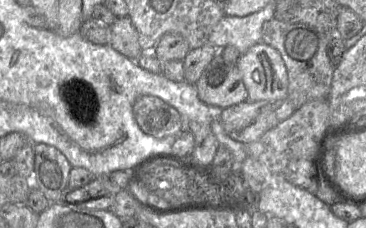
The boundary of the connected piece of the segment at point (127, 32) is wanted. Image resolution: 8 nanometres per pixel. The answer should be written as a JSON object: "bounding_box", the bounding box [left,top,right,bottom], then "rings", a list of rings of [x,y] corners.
{"bounding_box":[109,17,143,60],"rings":[[[117,17],[109,28],[109,45],[114,50],[132,60],[136,60],[143,53],[138,32],[129,17]]]}

